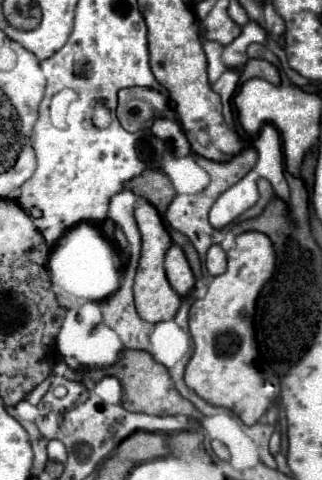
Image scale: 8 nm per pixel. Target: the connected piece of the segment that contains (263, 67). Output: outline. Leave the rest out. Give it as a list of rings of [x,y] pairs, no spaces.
[[[248,59],[246,61],[244,69],[240,71],[240,81],[242,79],[252,79],[252,77],[260,77],[260,79],[266,79],[266,81],[276,83],[276,85],[280,83],[278,69],[272,63],[264,61],[264,59]]]

